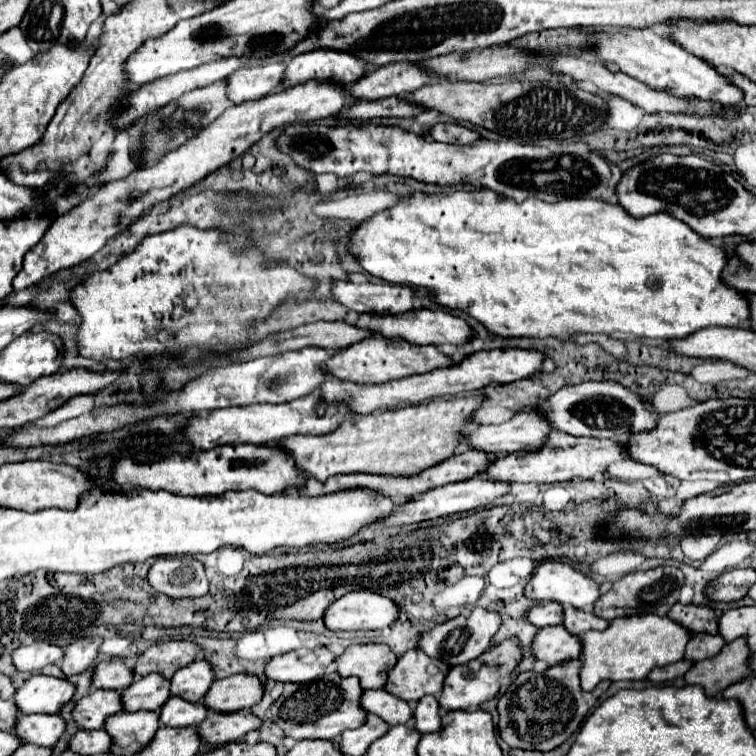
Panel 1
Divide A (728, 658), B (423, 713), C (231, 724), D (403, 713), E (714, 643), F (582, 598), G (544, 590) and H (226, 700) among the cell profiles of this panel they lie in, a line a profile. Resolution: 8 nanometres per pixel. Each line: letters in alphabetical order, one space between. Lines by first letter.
A
B
C
D
E
F G
H

